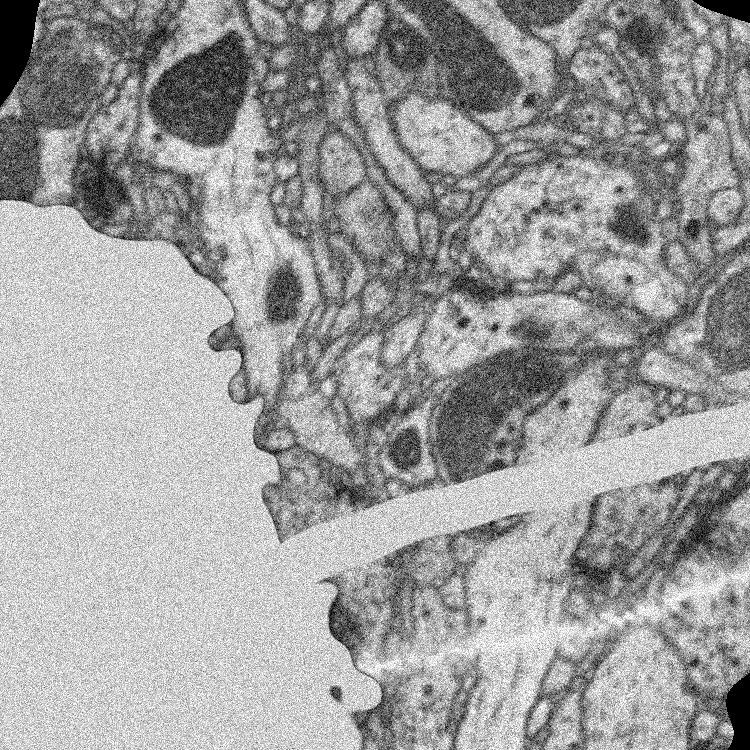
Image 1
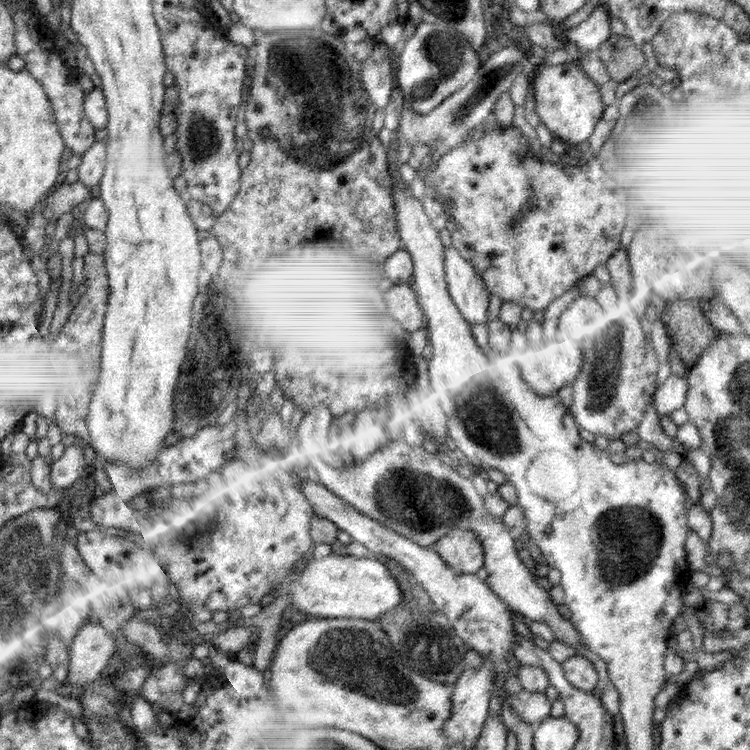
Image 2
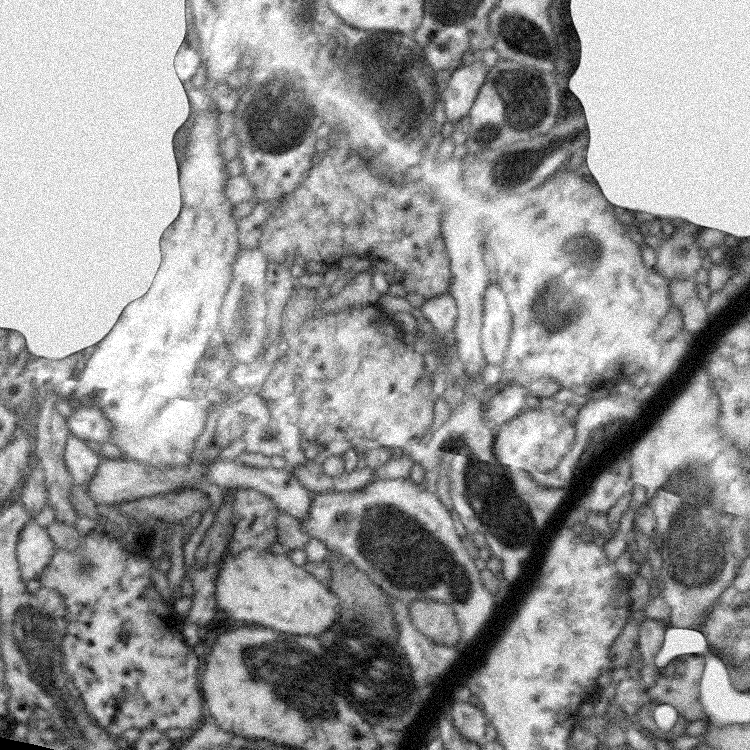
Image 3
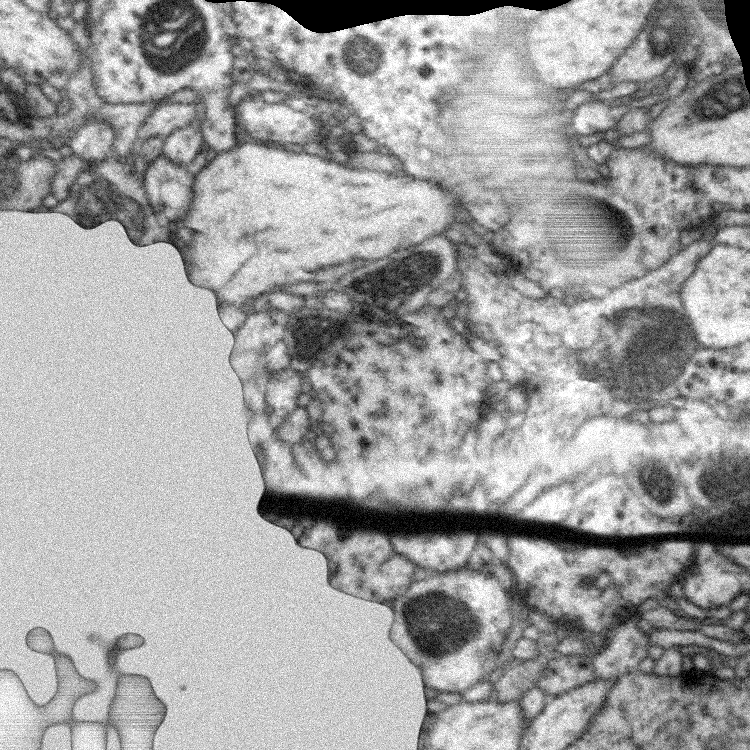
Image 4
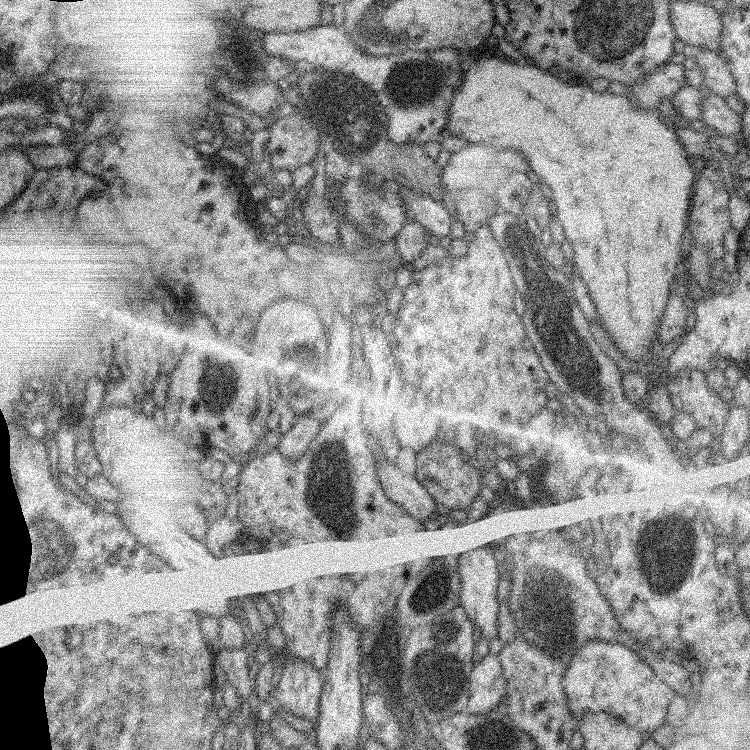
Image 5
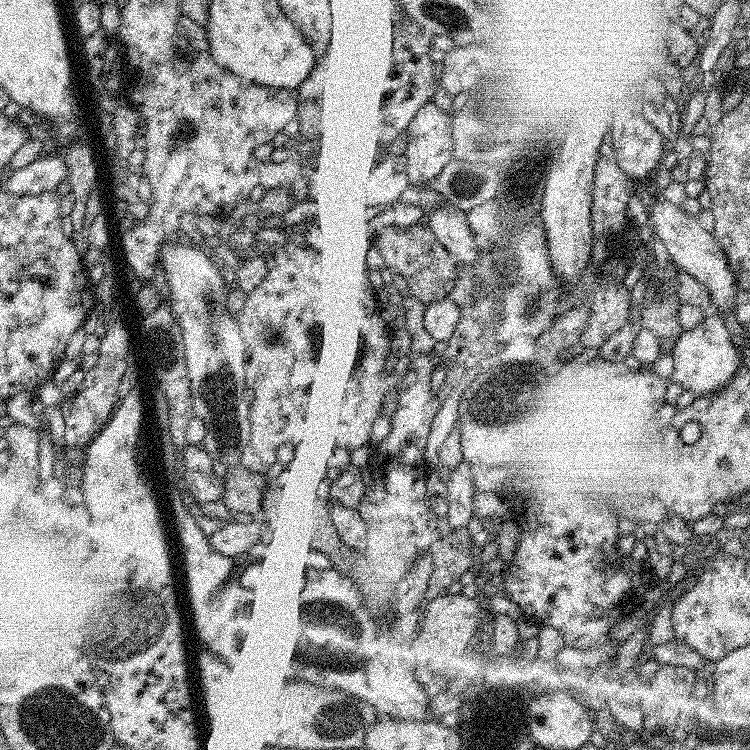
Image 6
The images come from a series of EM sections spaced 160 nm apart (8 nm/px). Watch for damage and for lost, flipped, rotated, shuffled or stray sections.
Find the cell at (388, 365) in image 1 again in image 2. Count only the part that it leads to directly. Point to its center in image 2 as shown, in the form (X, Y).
(313, 435)

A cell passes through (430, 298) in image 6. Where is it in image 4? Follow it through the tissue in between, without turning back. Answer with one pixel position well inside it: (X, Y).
(616, 350)

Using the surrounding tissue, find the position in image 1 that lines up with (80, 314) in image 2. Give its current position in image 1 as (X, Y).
(619, 540)

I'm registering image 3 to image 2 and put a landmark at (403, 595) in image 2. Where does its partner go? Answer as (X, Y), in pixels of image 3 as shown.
(371, 635)

